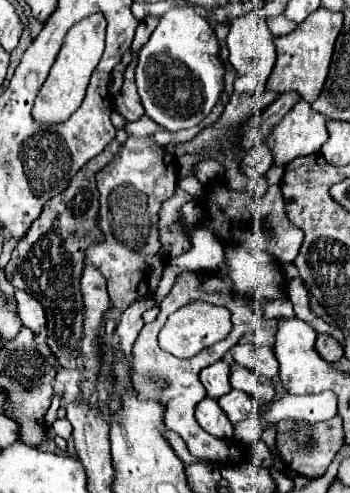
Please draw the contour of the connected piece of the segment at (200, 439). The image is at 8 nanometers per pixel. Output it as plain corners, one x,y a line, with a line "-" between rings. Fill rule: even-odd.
186,271
186,273
180,273
176,277
176,283
172,287
172,291
162,299
160,303
160,313
156,317
156,321
148,323
142,327
136,343
134,343
134,349
132,349
132,363
130,363
130,381
134,385
134,393
138,395
138,399
154,399
158,403
164,405
164,425
172,431
176,431
188,445
190,453
194,457
198,457
200,461
204,463
212,463
212,465
218,465
218,467
224,467
230,463
240,463
242,459
246,459
246,453
242,453
230,439
214,439
214,435
206,435
206,431
202,431
202,427
198,427
196,419
194,419
194,407
198,401
202,401
206,397
206,389
202,387
200,379
198,379
198,373
212,365
214,361
222,359
226,351
230,351
246,333
252,333
258,325
258,319
260,315
256,311
252,311
242,297
236,297
236,295
224,295
224,293
204,293
198,289
198,281
202,279
202,275
198,273
192,273
192,271
-
190,301
206,301
206,303
212,303
212,305
222,305
226,307
230,313
232,313
232,331
226,339
218,341
214,347
208,347
204,349
202,353
190,357
190,359
178,359
166,351
162,351
158,347
158,331
162,329
162,325
166,323
166,317
180,309
180,305
186,305

